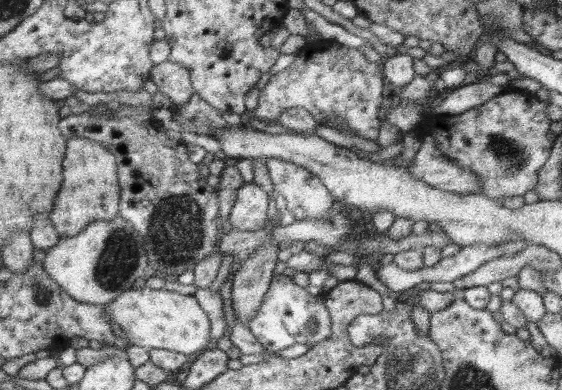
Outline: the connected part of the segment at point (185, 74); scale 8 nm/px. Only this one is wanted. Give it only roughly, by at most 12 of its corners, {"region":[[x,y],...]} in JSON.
{"region":[[169,60],[156,64],[150,80],[175,108],[194,89],[189,71]]}

